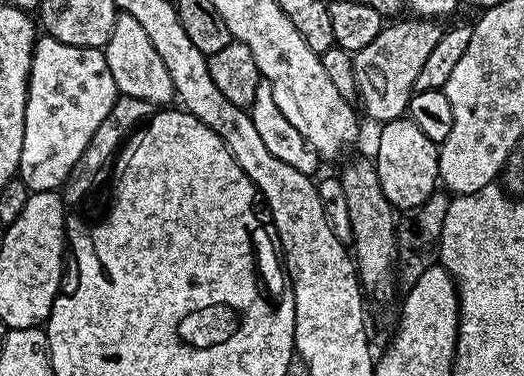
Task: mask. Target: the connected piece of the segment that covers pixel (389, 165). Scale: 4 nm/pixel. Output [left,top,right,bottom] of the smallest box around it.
[376,117,439,212]

